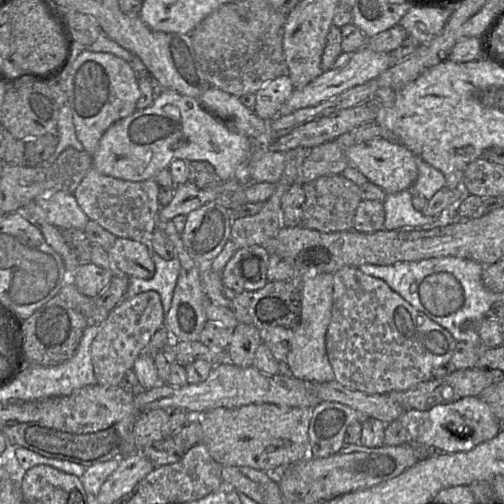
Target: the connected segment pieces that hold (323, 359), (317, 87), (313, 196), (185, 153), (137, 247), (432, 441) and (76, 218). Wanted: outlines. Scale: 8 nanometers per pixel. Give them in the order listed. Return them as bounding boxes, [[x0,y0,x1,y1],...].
[[285,273,335,382],[277,46,393,117],[301,174,361,233],[92,89,251,182],[107,238,155,279],[397,396,501,453],[34,191,90,229]]

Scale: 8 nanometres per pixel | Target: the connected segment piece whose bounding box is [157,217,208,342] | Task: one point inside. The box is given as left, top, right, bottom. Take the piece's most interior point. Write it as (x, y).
(186, 317)

